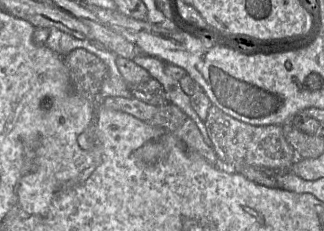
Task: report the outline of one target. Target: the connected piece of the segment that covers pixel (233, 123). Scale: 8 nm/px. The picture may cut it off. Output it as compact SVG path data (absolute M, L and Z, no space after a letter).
M212 104L205 126L218 158L233 167L260 166L276 171L287 171L298 158L285 138L282 125L248 124Z

